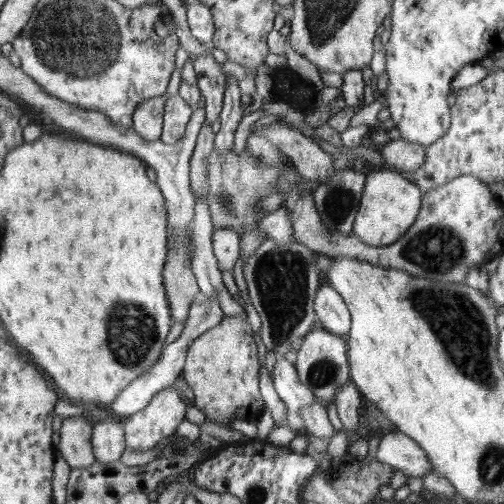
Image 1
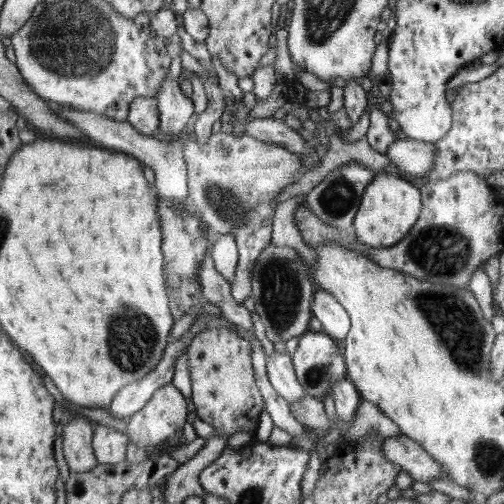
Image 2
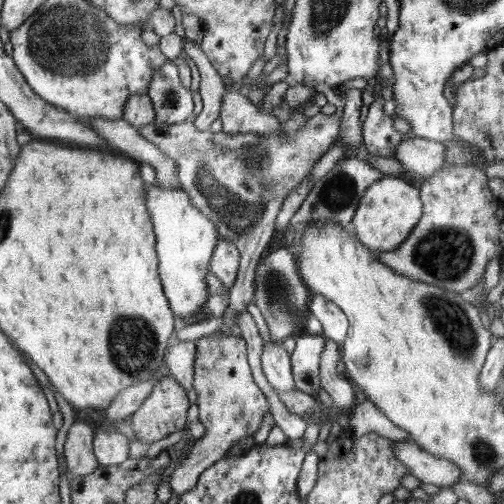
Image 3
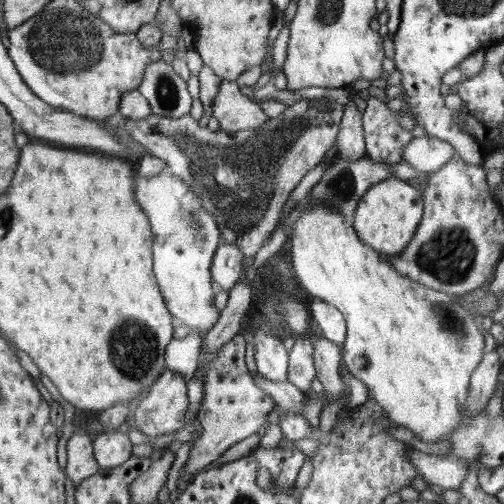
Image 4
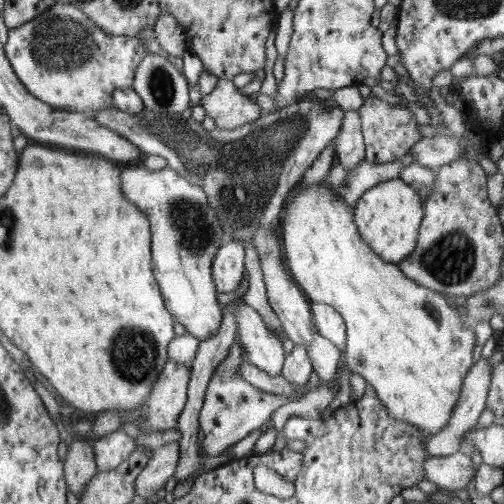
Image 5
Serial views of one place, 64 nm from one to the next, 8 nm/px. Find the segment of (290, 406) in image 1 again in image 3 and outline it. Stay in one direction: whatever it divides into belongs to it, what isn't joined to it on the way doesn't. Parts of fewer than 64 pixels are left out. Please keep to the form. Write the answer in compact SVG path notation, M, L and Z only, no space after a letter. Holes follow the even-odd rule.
M261 342L261 370L267 382L277 390L293 390L295 382L291 378L291 354L277 342Z

